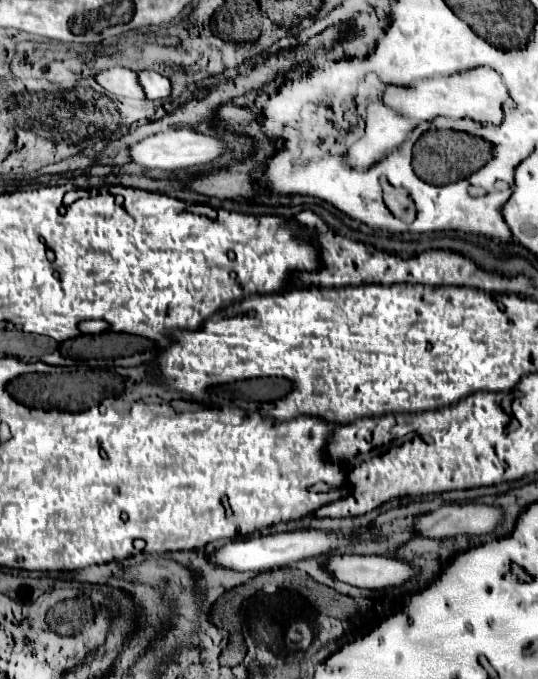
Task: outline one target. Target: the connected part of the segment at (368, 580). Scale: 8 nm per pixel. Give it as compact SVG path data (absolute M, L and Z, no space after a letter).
M334 554L324 562L324 568L336 580L368 590L398 586L416 574L410 564L388 556Z

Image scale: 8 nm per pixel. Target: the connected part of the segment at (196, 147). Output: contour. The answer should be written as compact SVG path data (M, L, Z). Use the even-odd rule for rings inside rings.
M166 130L130 146L130 162L142 168L156 168L156 170L176 170L176 168L190 168L196 164L208 164L218 158L226 150L226 142L218 140L216 136L204 136L192 130Z

